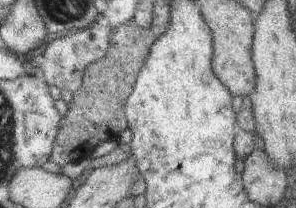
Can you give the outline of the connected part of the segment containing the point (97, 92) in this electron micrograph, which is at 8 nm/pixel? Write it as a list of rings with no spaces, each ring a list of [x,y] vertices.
[[[131,22],[111,30],[107,56],[87,66],[83,75],[83,86],[72,94],[73,99],[67,104],[68,111],[62,117],[50,160],[61,167],[69,162],[88,161],[98,144],[106,140],[117,141],[120,132],[128,127],[124,116],[126,100],[135,86],[145,59],[149,56],[151,45],[165,30],[166,27],[155,25],[139,28]]]

